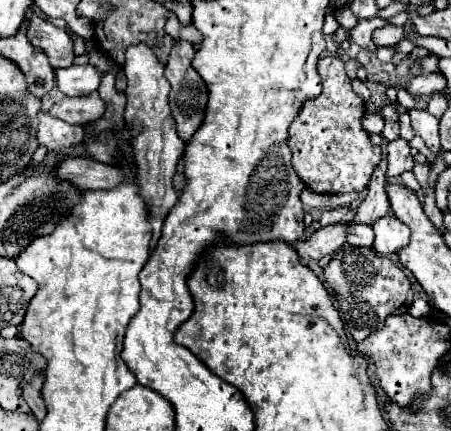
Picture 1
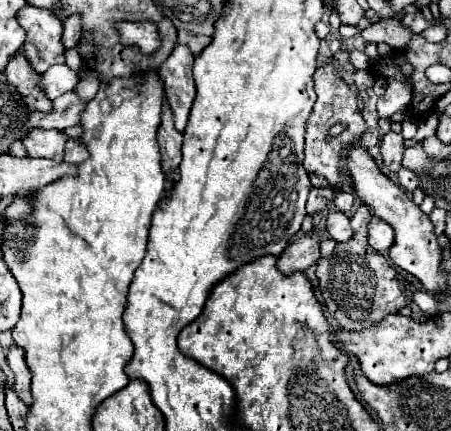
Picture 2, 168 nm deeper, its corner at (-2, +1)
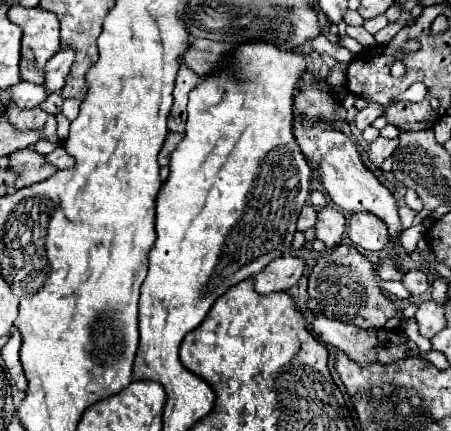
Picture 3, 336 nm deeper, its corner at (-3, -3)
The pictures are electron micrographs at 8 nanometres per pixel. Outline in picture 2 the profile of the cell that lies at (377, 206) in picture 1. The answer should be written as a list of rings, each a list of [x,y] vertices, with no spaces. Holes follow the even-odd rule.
[[[362,203],[352,215],[354,237],[346,243],[338,243],[328,259],[320,259],[316,263],[316,277],[322,301],[328,313],[340,323],[340,327],[348,331],[364,331],[382,321],[386,315],[398,313],[402,307],[406,307],[404,281],[398,277],[398,271],[368,245],[370,219],[372,211]]]

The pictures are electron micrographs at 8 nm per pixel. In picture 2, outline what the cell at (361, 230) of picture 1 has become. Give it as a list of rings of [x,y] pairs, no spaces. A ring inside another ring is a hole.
[[[332,211],[328,217],[326,217],[326,229],[330,233],[330,237],[338,243],[342,241],[348,241],[354,233],[352,233],[352,227],[350,227],[350,219],[348,215],[344,215],[342,211]]]

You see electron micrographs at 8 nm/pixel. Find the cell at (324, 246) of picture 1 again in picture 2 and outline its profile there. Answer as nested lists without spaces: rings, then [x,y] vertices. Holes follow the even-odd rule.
[[[304,235],[298,241],[290,243],[284,255],[278,257],[278,269],[286,275],[294,271],[306,271],[318,259],[320,259],[320,241],[316,241],[314,235]]]

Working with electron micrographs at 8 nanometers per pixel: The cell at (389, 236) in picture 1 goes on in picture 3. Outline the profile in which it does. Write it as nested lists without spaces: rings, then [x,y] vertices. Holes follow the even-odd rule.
[[[361,211],[361,213],[353,213],[347,221],[347,237],[351,241],[351,245],[355,249],[365,249],[365,251],[381,251],[387,241],[389,241],[389,233],[387,233],[387,225],[383,223],[383,219],[379,219],[373,213]]]

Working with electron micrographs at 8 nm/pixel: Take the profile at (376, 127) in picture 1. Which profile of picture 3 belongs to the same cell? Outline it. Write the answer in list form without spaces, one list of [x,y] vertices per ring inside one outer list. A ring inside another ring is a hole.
[[[369,103],[365,109],[361,109],[357,115],[355,115],[355,127],[359,129],[359,131],[363,131],[367,125],[371,125],[377,117],[381,117],[381,113],[383,113],[383,107],[379,107],[377,103]]]

